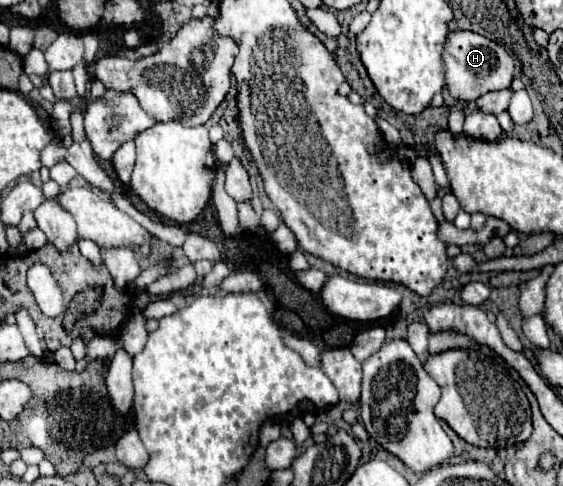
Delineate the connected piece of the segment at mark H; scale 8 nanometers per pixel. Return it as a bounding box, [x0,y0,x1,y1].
[444,32,514,100]

